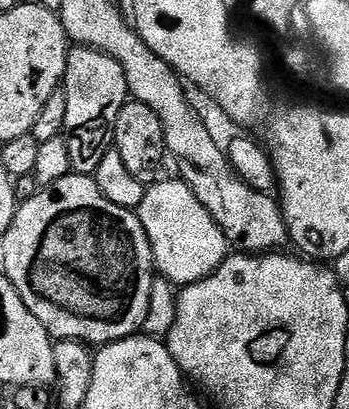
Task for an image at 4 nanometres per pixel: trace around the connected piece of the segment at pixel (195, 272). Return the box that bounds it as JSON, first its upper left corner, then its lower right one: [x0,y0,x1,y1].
[137,178,229,287]

